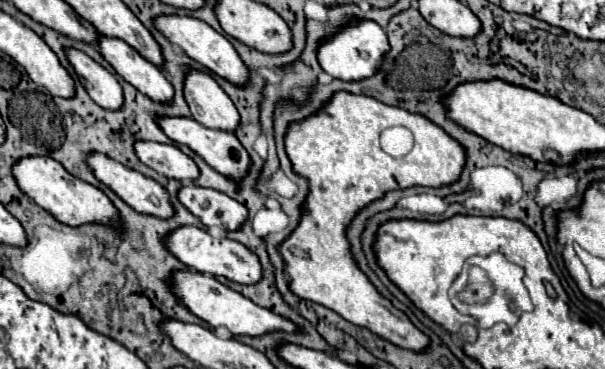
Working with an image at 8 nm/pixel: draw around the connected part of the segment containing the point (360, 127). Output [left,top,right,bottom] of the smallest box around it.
[280,92,466,352]

